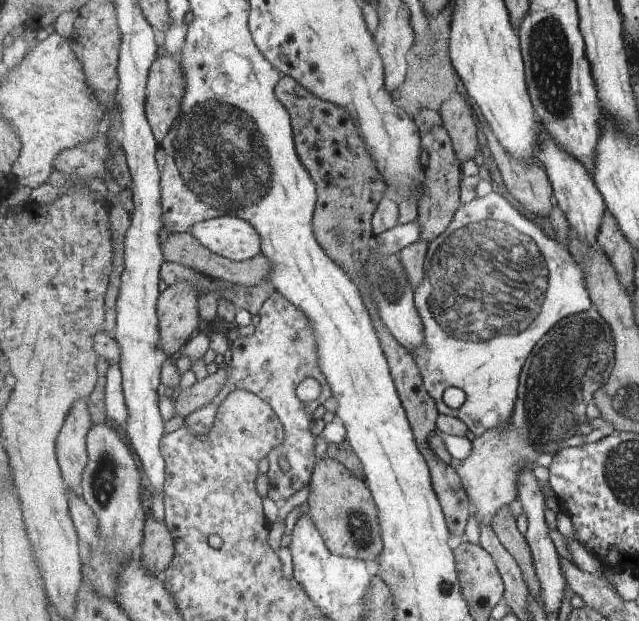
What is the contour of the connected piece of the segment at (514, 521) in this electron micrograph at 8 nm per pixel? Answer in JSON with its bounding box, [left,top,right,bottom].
[491,505,542,604]

